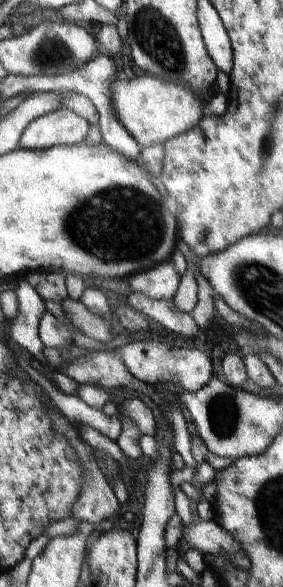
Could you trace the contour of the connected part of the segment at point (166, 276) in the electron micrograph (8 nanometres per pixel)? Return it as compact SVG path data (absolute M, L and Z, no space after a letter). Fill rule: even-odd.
M171 260L159 263L151 269L145 271L133 272L133 274L126 276L127 284L133 293L146 296L150 299L157 299L160 301L171 301L175 296L177 289L181 282L181 272L178 272L173 266Z

